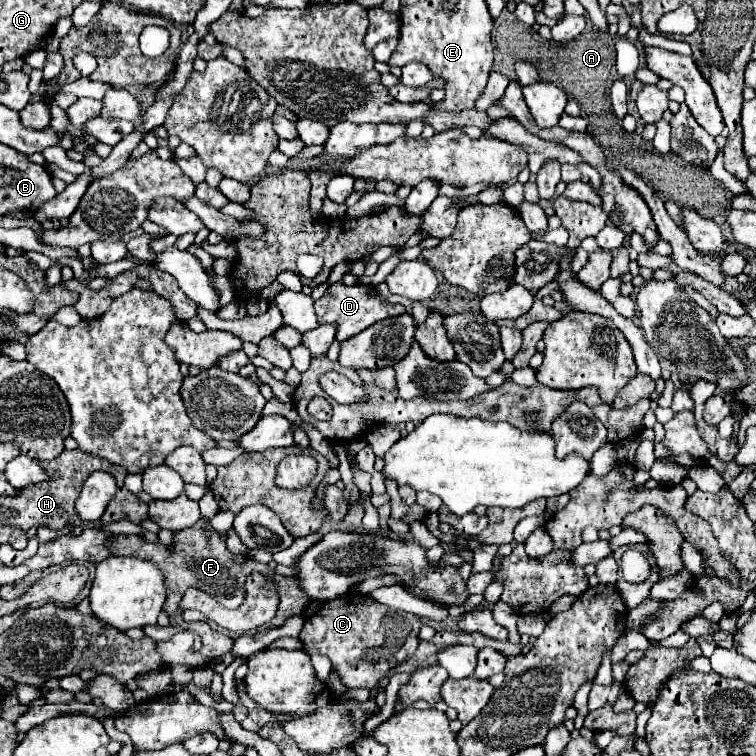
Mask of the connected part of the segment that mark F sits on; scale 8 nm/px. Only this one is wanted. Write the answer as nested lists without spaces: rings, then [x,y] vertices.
[[[202,518],[198,520],[192,528],[186,528],[182,532],[174,534],[174,552],[170,554],[160,542],[150,544],[140,536],[120,536],[114,540],[110,546],[112,554],[116,556],[136,556],[144,560],[152,560],[164,574],[164,586],[166,586],[166,604],[164,612],[166,614],[176,614],[180,610],[180,600],[188,588],[200,588],[214,596],[220,604],[228,608],[240,606],[244,598],[244,580],[252,572],[262,572],[262,574],[274,574],[268,564],[254,562],[242,554],[232,554],[226,544],[218,538],[218,534],[210,528],[208,520]]]

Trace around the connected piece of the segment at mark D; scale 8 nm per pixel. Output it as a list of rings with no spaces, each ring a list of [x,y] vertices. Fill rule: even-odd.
[[[340,282],[328,286],[328,290],[324,292],[322,298],[318,298],[314,302],[316,308],[316,316],[318,316],[318,324],[332,324],[336,326],[336,340],[344,342],[352,336],[356,336],[358,332],[362,332],[364,328],[384,320],[384,318],[392,318],[392,316],[400,316],[404,314],[404,306],[402,304],[390,304],[386,302],[374,286],[344,286]]]

